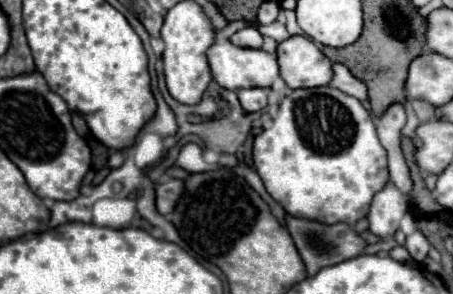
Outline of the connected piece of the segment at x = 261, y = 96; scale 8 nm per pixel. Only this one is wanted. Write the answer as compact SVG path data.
M260 87L238 89L238 99L246 111L262 111L266 107L266 91Z

